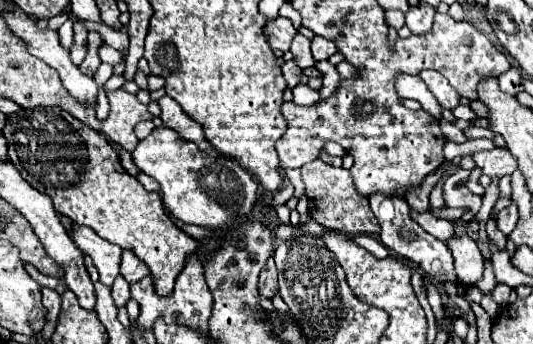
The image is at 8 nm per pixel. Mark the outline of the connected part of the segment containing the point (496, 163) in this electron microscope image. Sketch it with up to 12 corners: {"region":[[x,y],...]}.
{"region":[[507,149],[473,153],[473,161],[489,177],[517,169]]}

